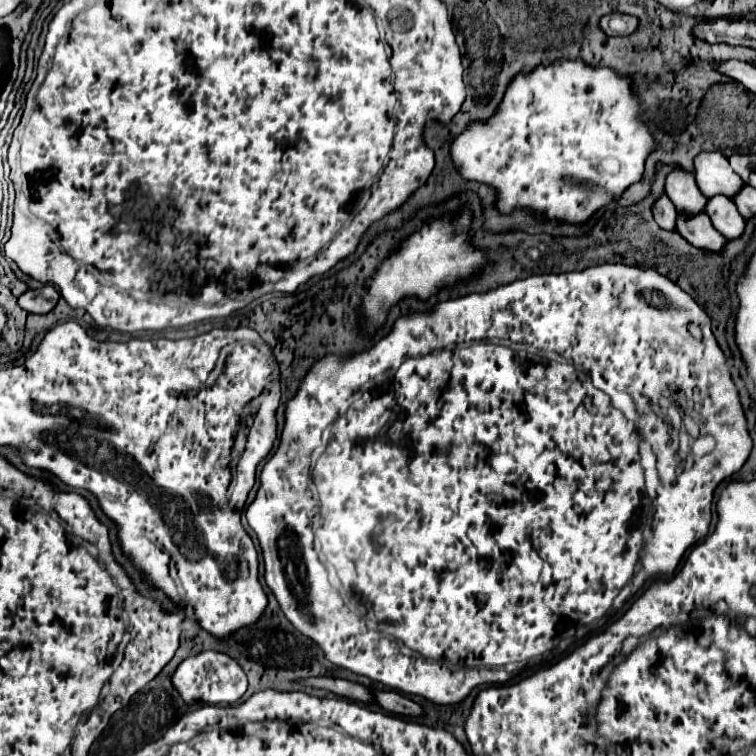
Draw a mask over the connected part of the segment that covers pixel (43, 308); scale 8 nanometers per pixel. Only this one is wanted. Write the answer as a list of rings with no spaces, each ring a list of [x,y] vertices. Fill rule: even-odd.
[[[43,286],[37,290],[27,290],[23,296],[19,296],[19,306],[31,314],[47,314],[49,310],[53,310],[57,300],[57,290],[53,286]]]

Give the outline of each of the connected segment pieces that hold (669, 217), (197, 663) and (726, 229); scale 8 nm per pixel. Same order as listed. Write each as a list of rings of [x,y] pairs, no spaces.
[[[661,194],[655,204],[653,204],[653,218],[663,230],[675,230],[675,214],[677,210],[673,208],[673,202]]]
[[[213,650],[185,658],[177,666],[177,670],[173,672],[171,682],[187,704],[193,704],[193,702],[233,704],[247,690],[247,678],[245,678],[245,672],[241,670],[241,666],[237,666],[237,662],[233,658],[229,658],[227,654],[219,654],[219,652],[213,652]]]
[[[713,196],[707,200],[705,214],[711,218],[717,232],[721,232],[725,238],[737,238],[741,236],[745,228],[745,218],[737,212],[735,204],[727,196]]]

